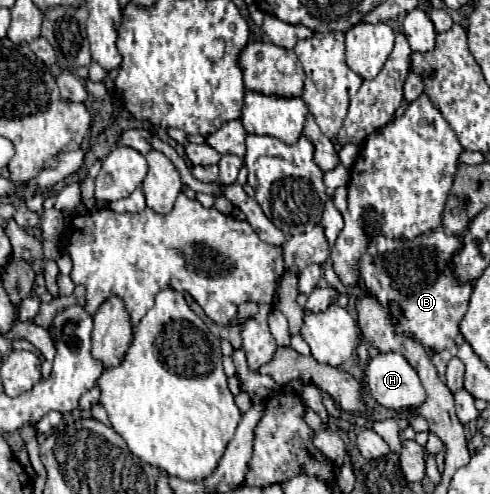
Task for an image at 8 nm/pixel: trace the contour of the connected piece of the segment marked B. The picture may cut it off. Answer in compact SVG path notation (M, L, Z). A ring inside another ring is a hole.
M442 226L436 228L436 232L406 242L388 240L374 228L368 230L372 232L372 244L364 254L364 260L360 260L360 288L374 294L382 304L396 302L404 312L404 320L396 324L398 330L414 336L426 350L452 348L472 294L472 286L456 284L456 280L452 280L452 270L448 268L448 256L460 248L460 238L446 236Z

